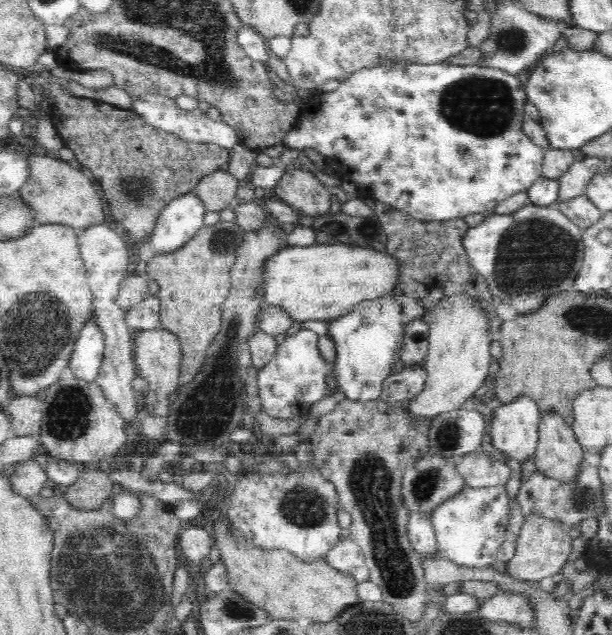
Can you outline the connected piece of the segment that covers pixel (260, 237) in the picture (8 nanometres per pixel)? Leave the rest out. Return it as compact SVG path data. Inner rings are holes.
M269 217L260 230L256 230L256 232L245 231L244 242L242 242L241 246L238 246L236 262L234 262L230 269L232 290L230 290L228 298L221 306L221 328L207 349L205 362L202 368L200 368L200 371L194 375L193 380L189 384L180 387L172 399L169 413L166 416L167 432L164 434L163 439L179 442L185 446L197 444L208 448L212 446L214 449L224 449L227 443L231 441L230 434L232 434L236 428L242 427L242 414L247 407L247 403L243 393L244 374L237 362L237 349L243 342L247 342L248 336L250 336L250 333L254 330L254 326L256 326L256 323L259 321L264 304L263 298L261 297L263 293L264 265L270 256L276 254L280 248L282 248L282 242L286 242L286 232L287 228L277 224Z

